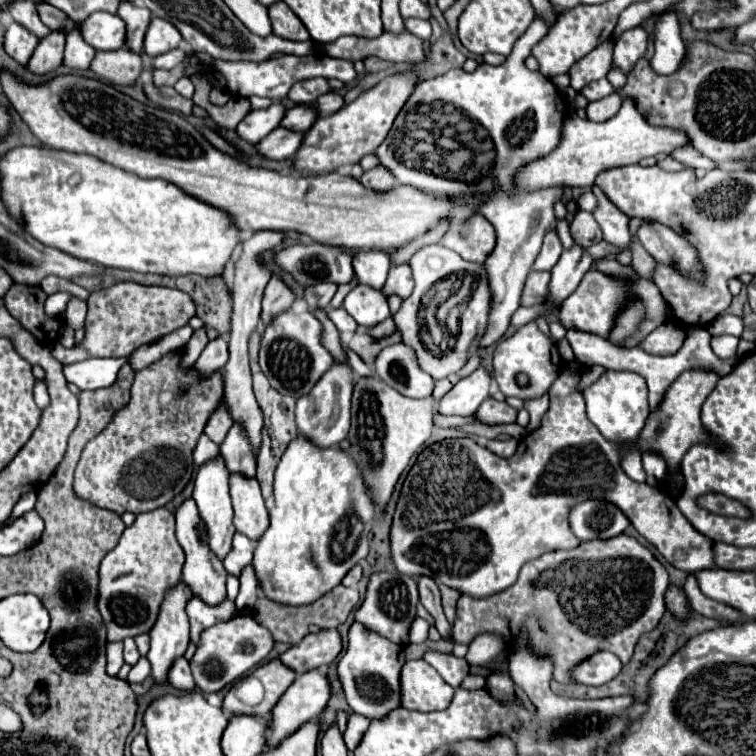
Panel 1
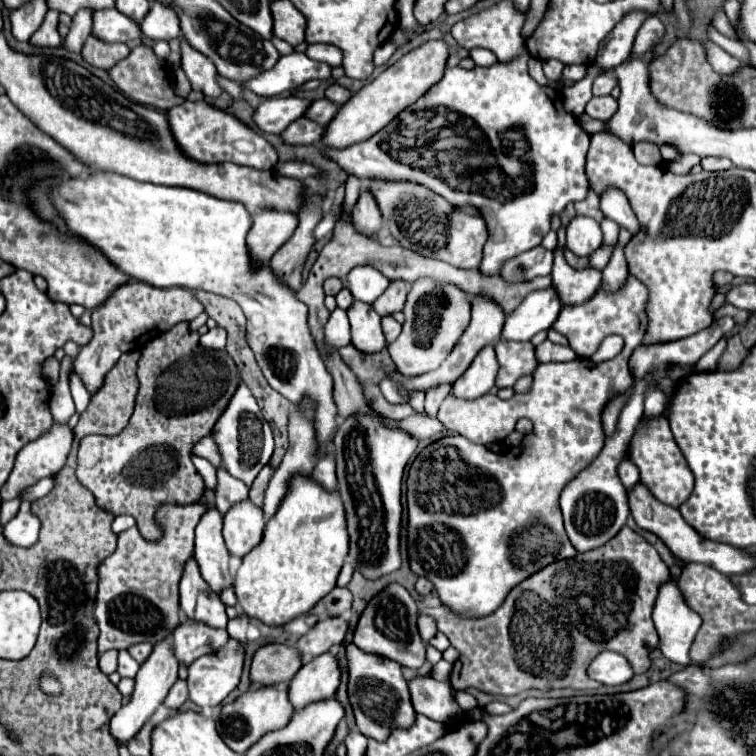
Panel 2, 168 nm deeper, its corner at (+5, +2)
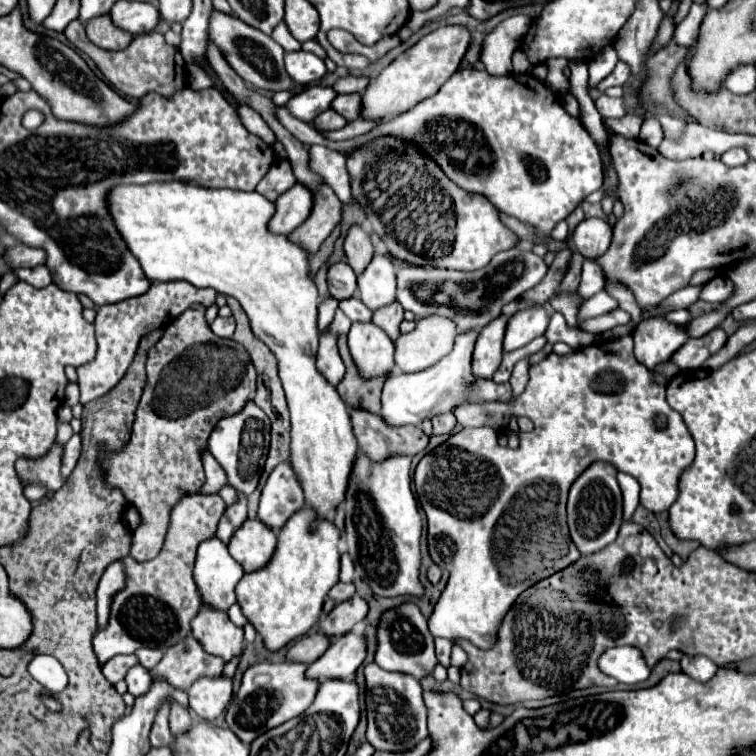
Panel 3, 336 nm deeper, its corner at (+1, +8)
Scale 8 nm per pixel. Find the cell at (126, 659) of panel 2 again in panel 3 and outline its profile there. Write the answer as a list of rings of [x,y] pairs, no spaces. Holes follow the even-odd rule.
[[[141,664],[133,666],[133,670],[129,670],[129,674],[125,676],[125,682],[127,682],[129,694],[131,694],[133,698],[147,694],[147,692],[149,692],[149,686],[151,686],[149,672],[147,672]]]

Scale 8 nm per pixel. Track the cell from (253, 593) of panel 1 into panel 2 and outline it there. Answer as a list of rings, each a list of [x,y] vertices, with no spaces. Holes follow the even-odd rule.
[[[241,612],[237,618],[231,618],[231,620],[229,620],[229,624],[227,624],[227,632],[229,632],[229,636],[233,636],[233,638],[237,638],[237,640],[241,640],[241,642],[245,642],[247,622],[249,622],[249,618],[245,616],[245,612]]]

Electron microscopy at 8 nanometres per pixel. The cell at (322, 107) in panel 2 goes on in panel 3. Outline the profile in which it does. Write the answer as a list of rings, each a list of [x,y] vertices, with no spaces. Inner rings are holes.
[[[339,94],[333,100],[331,108],[337,110],[347,120],[357,120],[357,118],[361,118],[361,94],[345,94],[345,96]]]

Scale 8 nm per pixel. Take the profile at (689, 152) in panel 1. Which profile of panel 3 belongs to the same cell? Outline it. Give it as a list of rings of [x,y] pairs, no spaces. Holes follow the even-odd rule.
[[[731,148],[729,152],[725,152],[721,156],[721,160],[727,164],[727,166],[741,166],[749,160],[749,154],[745,148]]]

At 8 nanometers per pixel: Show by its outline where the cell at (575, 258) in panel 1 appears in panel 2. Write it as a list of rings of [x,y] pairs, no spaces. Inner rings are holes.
[[[551,284],[549,288],[531,292],[519,308],[507,314],[503,326],[505,340],[531,340],[537,332],[549,330],[561,310],[561,298]]]

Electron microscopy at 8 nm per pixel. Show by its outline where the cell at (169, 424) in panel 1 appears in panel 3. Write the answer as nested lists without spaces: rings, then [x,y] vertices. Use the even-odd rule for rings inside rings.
[[[191,306],[189,310],[185,310],[185,314],[175,318],[167,326],[163,338],[147,352],[147,386],[137,408],[131,442],[121,452],[109,454],[103,460],[107,486],[121,488],[125,498],[141,514],[142,521],[133,532],[131,545],[131,556],[137,562],[151,560],[159,554],[169,524],[169,510],[181,496],[197,492],[205,484],[201,454],[207,448],[207,440],[215,424],[225,416],[241,412],[241,408],[257,388],[257,372],[249,358],[249,352],[233,338],[215,336],[205,320],[205,310],[205,306]]]

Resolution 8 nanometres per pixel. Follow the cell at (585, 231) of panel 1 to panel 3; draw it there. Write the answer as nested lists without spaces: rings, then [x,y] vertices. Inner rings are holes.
[[[585,218],[573,230],[571,240],[583,258],[599,258],[611,244],[611,226],[599,218]]]

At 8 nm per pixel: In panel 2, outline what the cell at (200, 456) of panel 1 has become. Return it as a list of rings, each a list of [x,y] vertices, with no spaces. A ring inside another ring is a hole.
[[[193,454],[193,464],[195,464],[195,468],[197,468],[197,472],[203,476],[203,480],[205,480],[205,484],[207,484],[207,488],[215,488],[215,482],[217,482],[217,476],[215,476],[215,466],[209,462],[209,460],[205,460],[205,458],[199,458],[199,456],[195,456]]]

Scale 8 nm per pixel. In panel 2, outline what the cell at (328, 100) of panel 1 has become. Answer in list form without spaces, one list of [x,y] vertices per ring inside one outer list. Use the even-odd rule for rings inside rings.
[[[333,84],[333,86],[329,86],[329,88],[325,90],[325,98],[331,100],[333,104],[341,106],[341,104],[345,104],[345,102],[351,98],[351,92],[349,92],[347,88],[339,86],[339,84]]]

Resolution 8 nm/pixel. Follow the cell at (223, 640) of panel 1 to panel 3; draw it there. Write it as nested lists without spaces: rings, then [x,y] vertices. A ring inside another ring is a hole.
[[[201,678],[189,688],[189,706],[207,722],[215,722],[231,700],[233,682],[229,678]]]

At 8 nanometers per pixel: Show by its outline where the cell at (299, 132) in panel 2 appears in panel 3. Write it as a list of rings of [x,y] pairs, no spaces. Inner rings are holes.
[[[325,110],[323,114],[319,114],[319,118],[313,120],[313,126],[317,130],[341,130],[345,124],[347,124],[347,120],[341,114],[337,114],[335,110]]]

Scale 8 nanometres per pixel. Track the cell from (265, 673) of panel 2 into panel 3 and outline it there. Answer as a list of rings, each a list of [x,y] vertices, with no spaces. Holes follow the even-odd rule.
[[[313,630],[309,636],[299,638],[291,650],[289,650],[289,658],[293,662],[305,662],[305,664],[313,664],[327,648],[329,648],[329,636],[321,634],[321,630]]]

